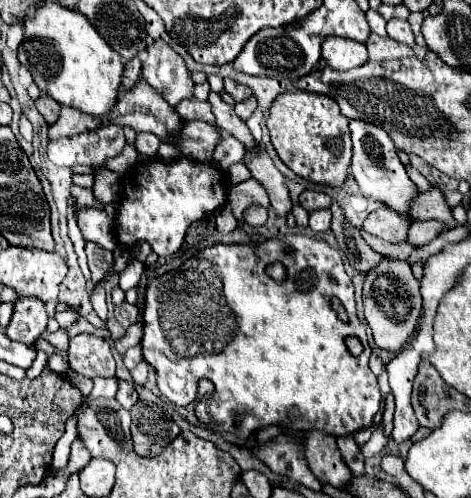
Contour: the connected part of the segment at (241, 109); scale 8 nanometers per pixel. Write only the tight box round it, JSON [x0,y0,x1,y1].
[237,96,257,118]

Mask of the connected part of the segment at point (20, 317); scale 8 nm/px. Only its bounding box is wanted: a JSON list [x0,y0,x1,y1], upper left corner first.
[5,298,47,346]

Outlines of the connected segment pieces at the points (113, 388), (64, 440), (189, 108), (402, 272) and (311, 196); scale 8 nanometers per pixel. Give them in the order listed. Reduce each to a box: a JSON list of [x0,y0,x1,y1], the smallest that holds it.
[[85,378,117,404],[51,414,77,474],[175,100,215,124],[363,258,421,352],[299,190,331,212]]

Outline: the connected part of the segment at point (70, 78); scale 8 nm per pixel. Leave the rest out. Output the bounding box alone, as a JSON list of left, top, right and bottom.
[19,2,123,114]

